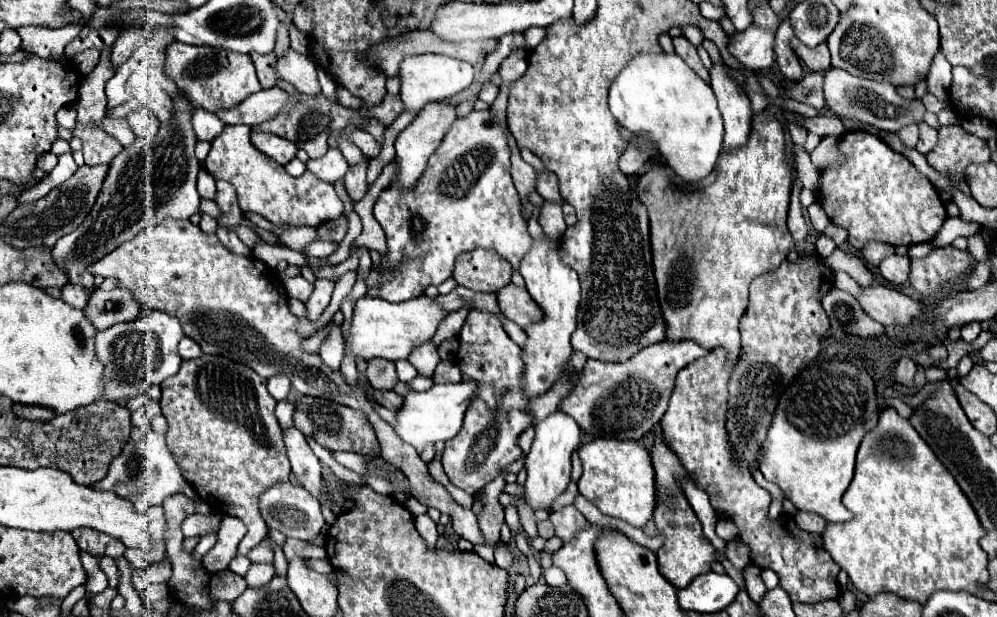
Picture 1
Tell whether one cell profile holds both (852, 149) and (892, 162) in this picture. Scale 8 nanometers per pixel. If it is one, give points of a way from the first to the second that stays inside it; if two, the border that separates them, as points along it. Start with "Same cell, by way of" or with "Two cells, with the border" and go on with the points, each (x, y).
Same cell, by way of (864, 158)

